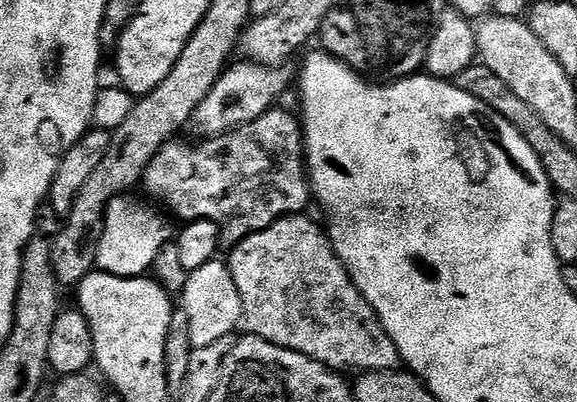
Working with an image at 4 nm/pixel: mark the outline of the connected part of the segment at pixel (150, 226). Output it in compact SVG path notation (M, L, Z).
M134 195L112 199L98 244L97 268L101 272L111 273L117 277L140 277L153 270L156 255L160 255L160 251L171 237L165 219L153 209L153 204L150 205L137 201Z

